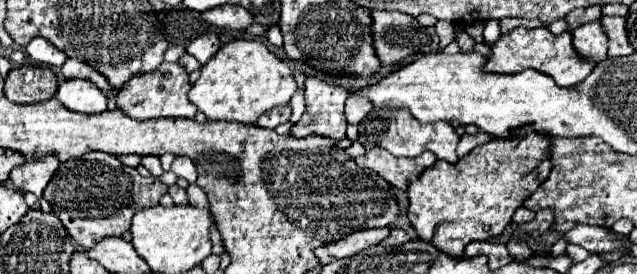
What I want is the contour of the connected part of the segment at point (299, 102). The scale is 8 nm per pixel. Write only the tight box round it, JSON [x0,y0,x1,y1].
[289,91,305,123]

